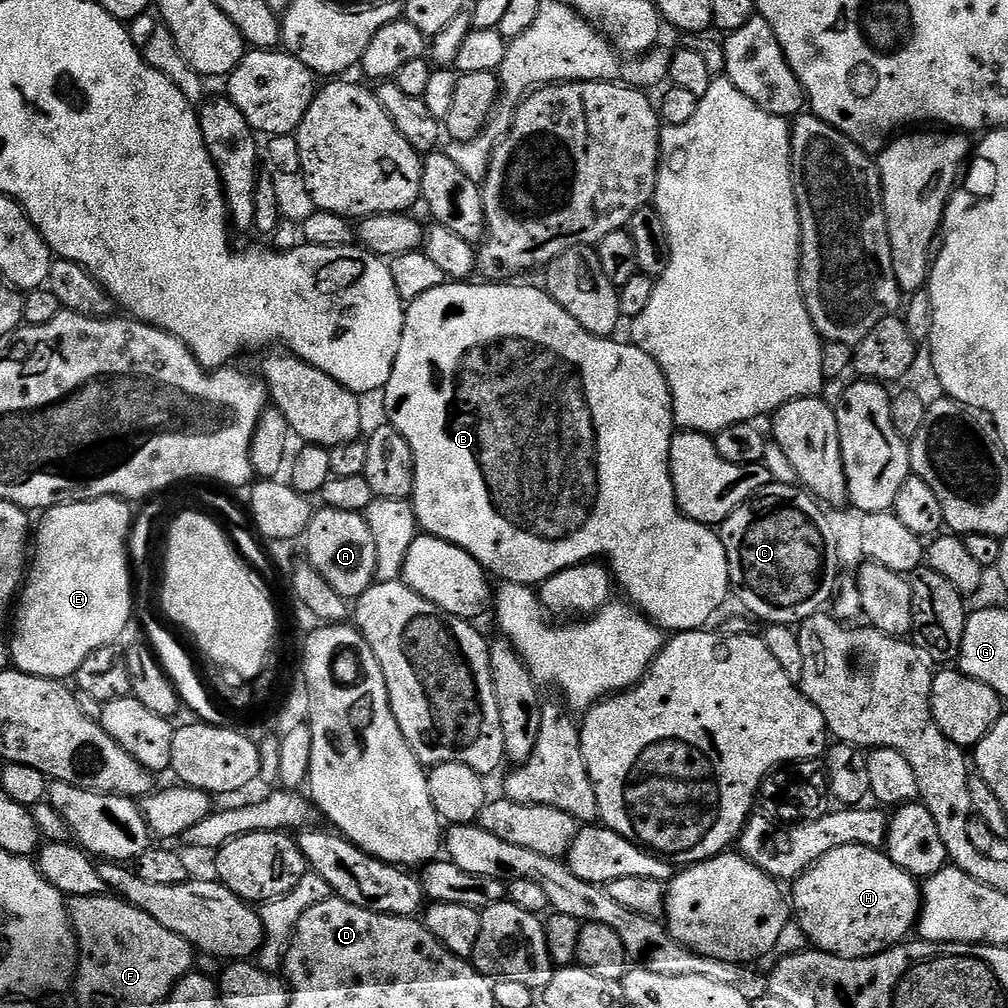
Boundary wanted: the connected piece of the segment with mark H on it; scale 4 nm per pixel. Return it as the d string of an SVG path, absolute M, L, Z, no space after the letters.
M861 844L838 846L817 864L809 866L801 876L797 876L791 888L790 904L795 919L808 936L809 945L831 956L851 960L877 956L888 948L905 943L913 935L920 919L922 888L917 877L902 870L879 848L867 848Z

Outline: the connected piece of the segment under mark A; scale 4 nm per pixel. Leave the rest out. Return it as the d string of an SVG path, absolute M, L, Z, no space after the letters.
M321 507L313 511L308 531L303 534L302 544L308 551L307 563L338 590L345 598L360 596L367 588L377 583L376 567L378 566L377 547L370 526L365 517L358 512L334 510Z

